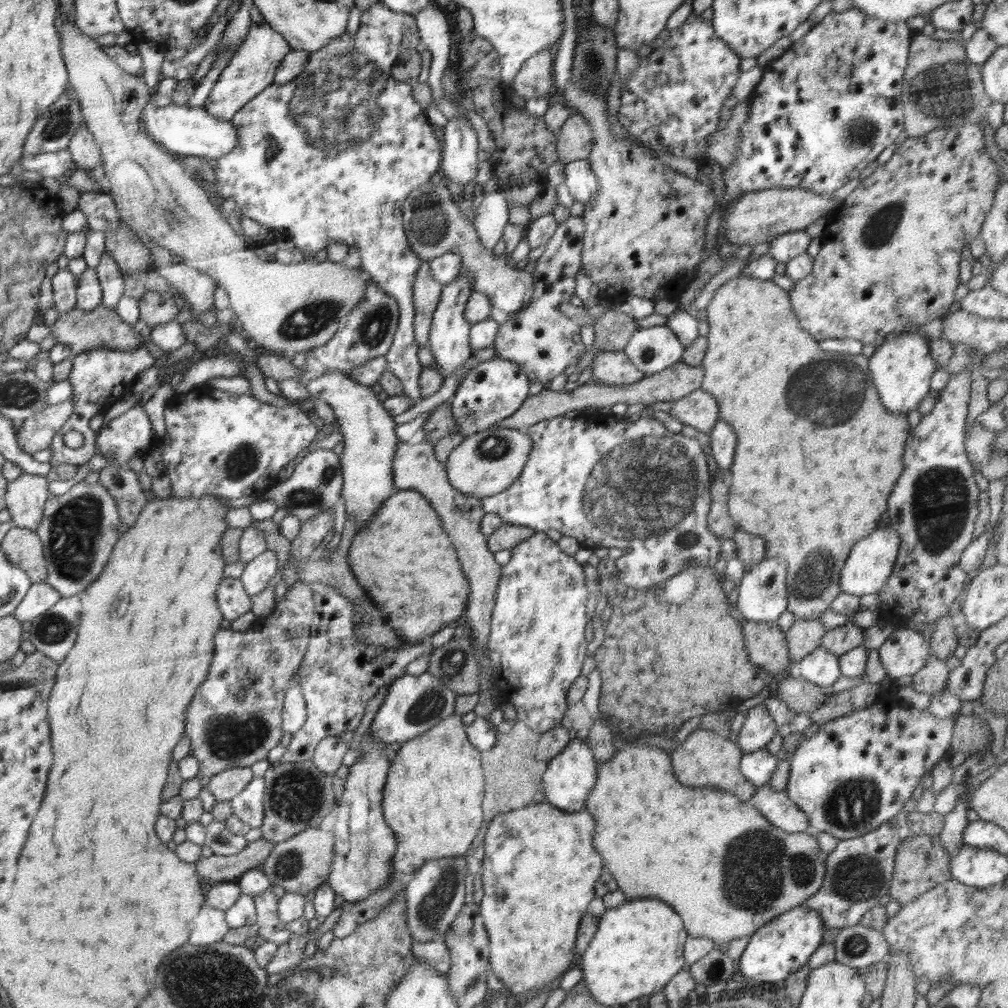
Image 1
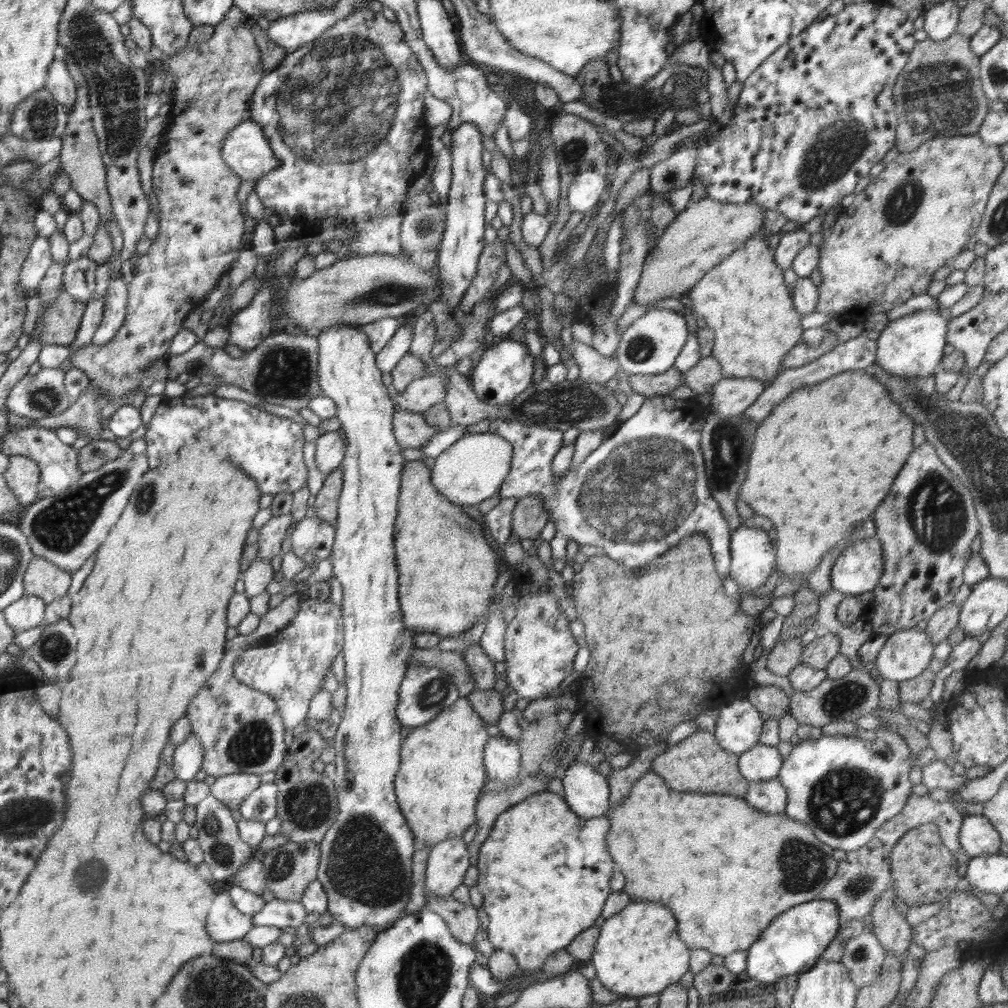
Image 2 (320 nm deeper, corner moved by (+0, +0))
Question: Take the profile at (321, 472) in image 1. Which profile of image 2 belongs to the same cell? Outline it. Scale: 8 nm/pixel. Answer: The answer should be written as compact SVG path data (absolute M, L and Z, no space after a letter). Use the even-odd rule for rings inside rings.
M340 431L320 434L316 442L316 467L327 476L341 467L346 452L344 436Z

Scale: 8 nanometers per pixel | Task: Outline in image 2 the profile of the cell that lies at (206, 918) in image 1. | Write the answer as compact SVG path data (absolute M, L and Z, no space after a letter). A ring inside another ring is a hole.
M228 891L215 895L206 920L206 930L214 942L225 943L243 938L252 927L253 916L240 912Z

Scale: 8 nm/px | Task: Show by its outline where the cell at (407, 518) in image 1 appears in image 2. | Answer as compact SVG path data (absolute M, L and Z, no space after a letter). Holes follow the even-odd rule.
M424 461L406 462L404 472L402 472L394 533L395 560L396 566L398 566L398 574L400 574L400 588L398 589L400 608L406 628L414 630L416 633L428 631L441 637L459 636L459 634L470 630L493 603L493 594L495 593L495 584L497 583L496 578L499 576L498 568L500 566L498 565L498 559L496 559L497 554L484 537L485 532L481 525L479 525L476 519L470 517L463 506L453 504L445 496L442 496L431 483L430 474L432 474L430 467Z

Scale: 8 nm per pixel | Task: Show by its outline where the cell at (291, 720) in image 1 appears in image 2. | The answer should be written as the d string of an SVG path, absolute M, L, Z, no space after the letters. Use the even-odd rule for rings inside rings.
M308 599L300 603L297 615L276 633L272 644L242 651L234 661L234 677L245 687L263 692L276 702L287 730L305 720L312 698L323 688L324 677L343 650L341 608L333 601Z

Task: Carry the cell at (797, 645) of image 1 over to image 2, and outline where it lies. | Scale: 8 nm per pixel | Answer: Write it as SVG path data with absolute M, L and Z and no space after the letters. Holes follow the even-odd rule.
M800 637L785 640L774 645L767 658L767 667L776 678L788 677L790 672L800 663L800 655L804 650Z

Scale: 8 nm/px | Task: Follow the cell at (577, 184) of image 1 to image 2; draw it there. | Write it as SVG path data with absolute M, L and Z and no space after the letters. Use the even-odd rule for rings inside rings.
M594 168L586 169L568 187L568 206L572 212L584 214L596 207L605 188L605 175L598 174Z

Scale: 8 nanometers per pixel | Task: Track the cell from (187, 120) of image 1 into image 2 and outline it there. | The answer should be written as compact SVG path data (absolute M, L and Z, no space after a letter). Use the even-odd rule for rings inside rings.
M252 120L241 122L226 135L222 156L243 181L256 181L279 164L262 127Z

